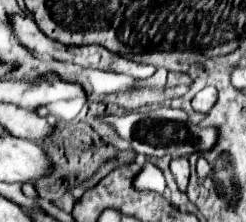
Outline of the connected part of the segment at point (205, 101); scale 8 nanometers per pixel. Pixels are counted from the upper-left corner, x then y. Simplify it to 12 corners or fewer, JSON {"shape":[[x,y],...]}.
{"shape":[[214,86],[204,88],[192,100],[196,112],[208,114],[216,104],[218,90]]}

